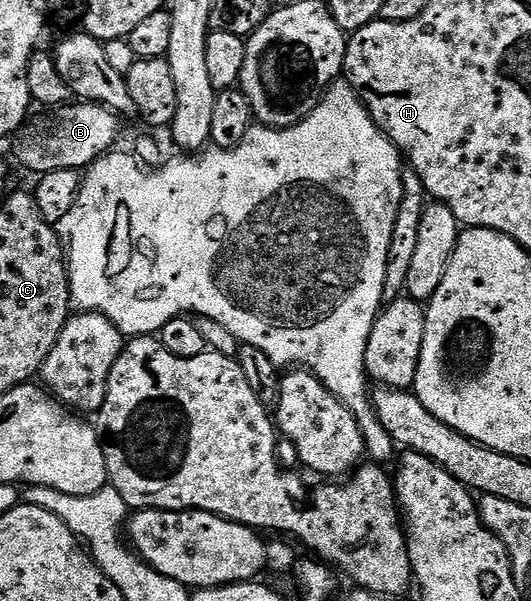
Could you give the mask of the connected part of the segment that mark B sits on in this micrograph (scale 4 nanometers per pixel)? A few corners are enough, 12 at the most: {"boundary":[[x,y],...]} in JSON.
{"boundary":[[100,104],[58,109],[18,137],[34,174],[86,170],[118,145],[120,117]]}

